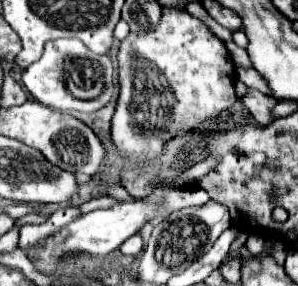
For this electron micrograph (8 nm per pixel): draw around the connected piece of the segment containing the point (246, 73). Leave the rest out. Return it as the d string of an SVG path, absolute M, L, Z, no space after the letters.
M236 65L236 75L240 81L244 81L248 87L254 87L258 91L262 91L264 95L270 95L270 87L266 87L266 81L262 79L262 75L258 75L258 71L254 69L244 69L240 65Z

